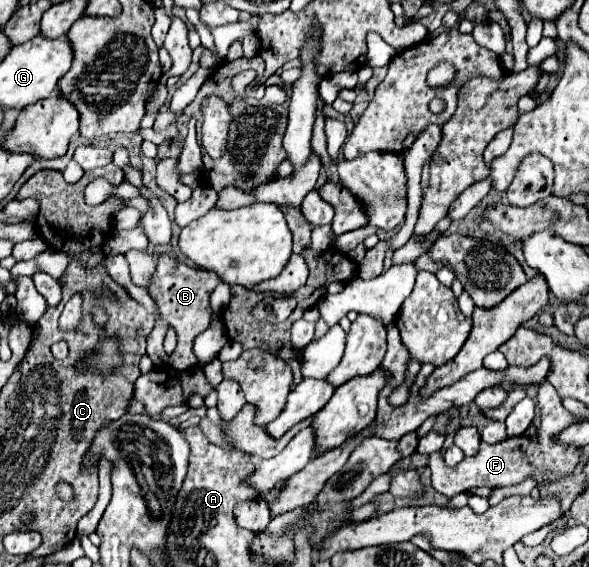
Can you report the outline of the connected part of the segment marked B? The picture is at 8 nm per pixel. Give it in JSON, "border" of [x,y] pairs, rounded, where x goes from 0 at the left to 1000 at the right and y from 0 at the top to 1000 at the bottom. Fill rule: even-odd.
{"border":[[[282,446],[272,450],[265,481],[261,481],[261,496],[251,506],[251,517],[268,534],[272,552],[275,552],[275,566],[268,566],[258,580],[258,587],[250,593],[250,624],[258,633],[261,646],[273,646],[287,633],[277,614],[285,577],[295,577],[299,591],[302,591],[302,612],[299,612],[302,616],[302,654],[312,654],[312,651],[333,644],[333,626],[326,623],[329,594],[340,591],[357,573],[357,559],[360,559],[357,517],[363,513],[363,506],[370,499],[374,499],[374,489],[367,489],[367,481],[360,481],[360,478],[319,471],[319,467],[292,457]],[[263,601],[268,601],[268,607],[263,607]]]}

